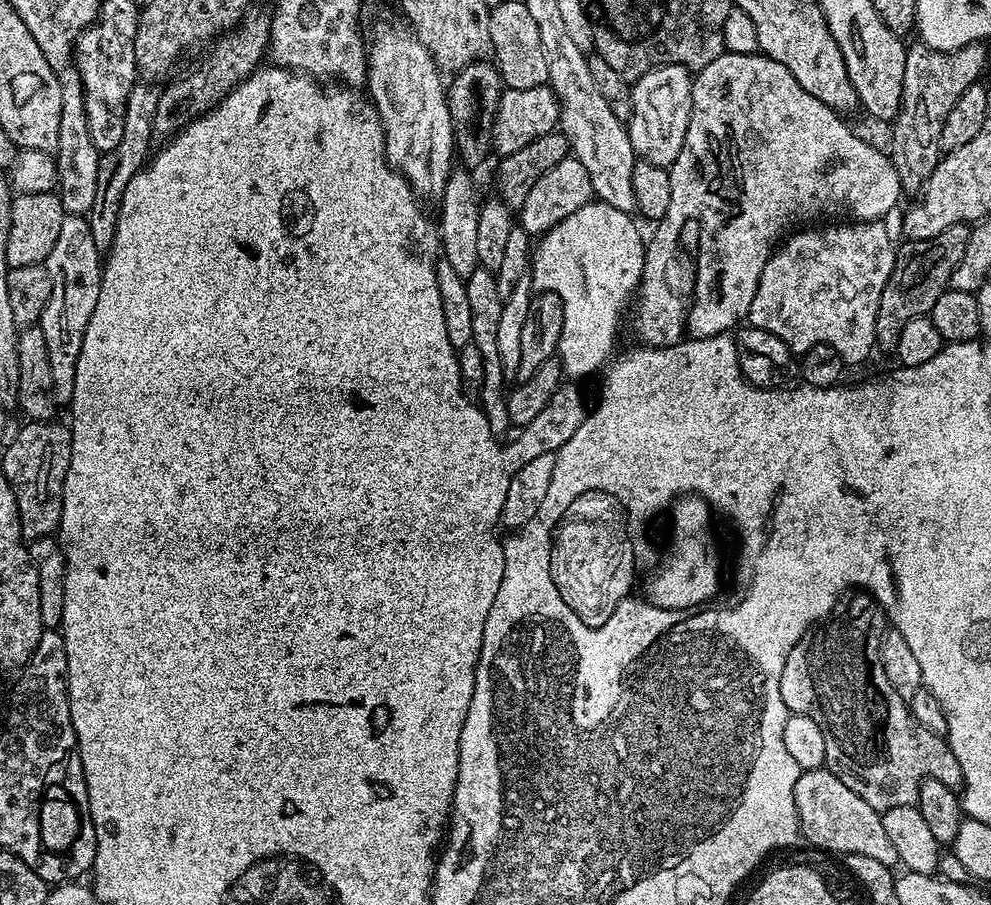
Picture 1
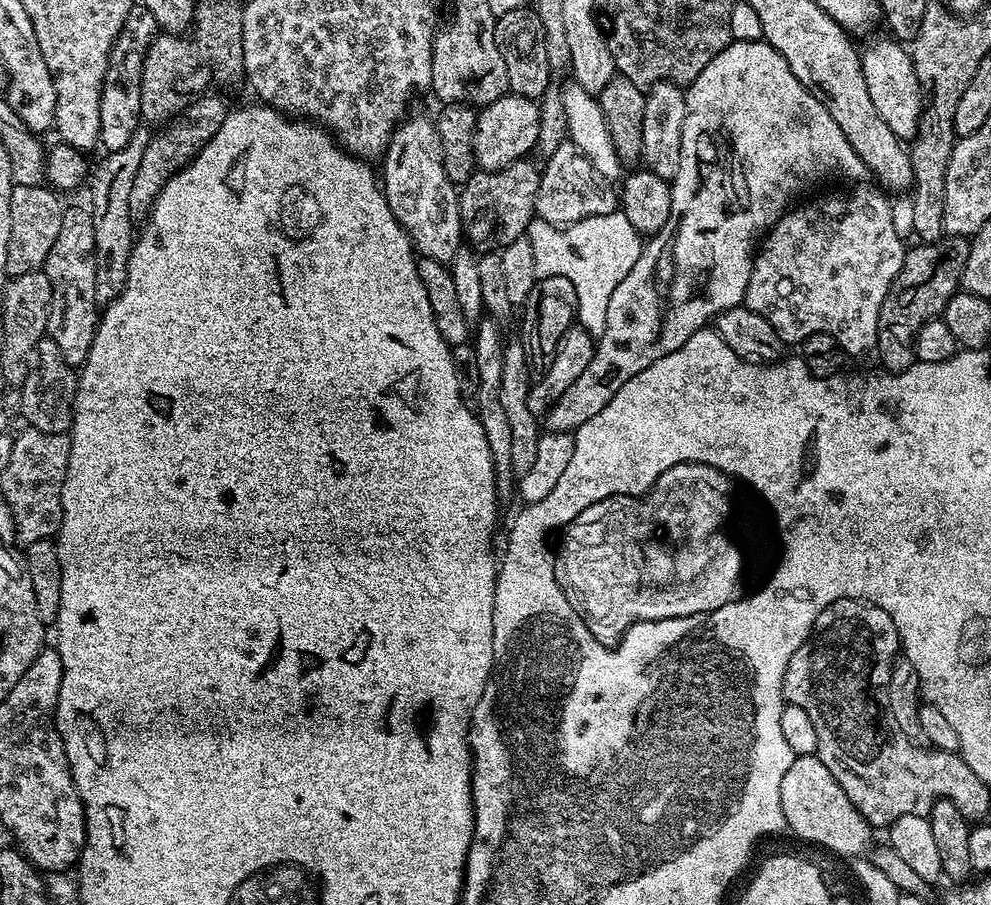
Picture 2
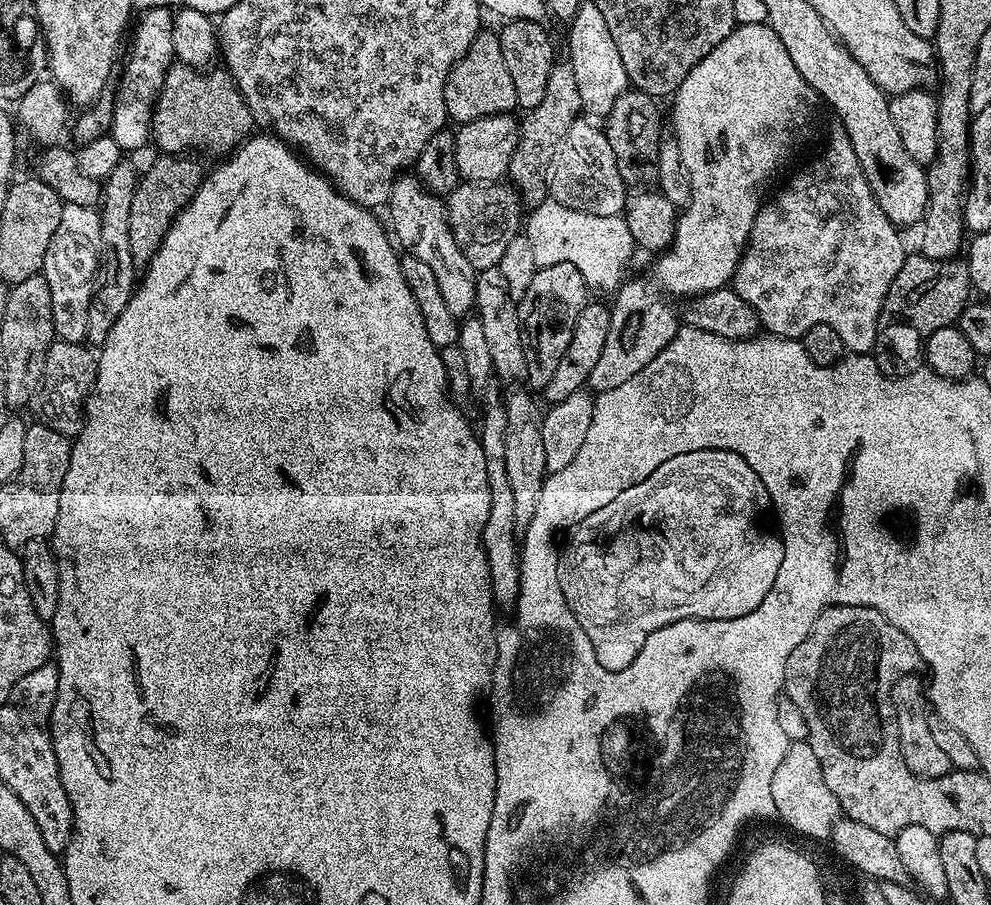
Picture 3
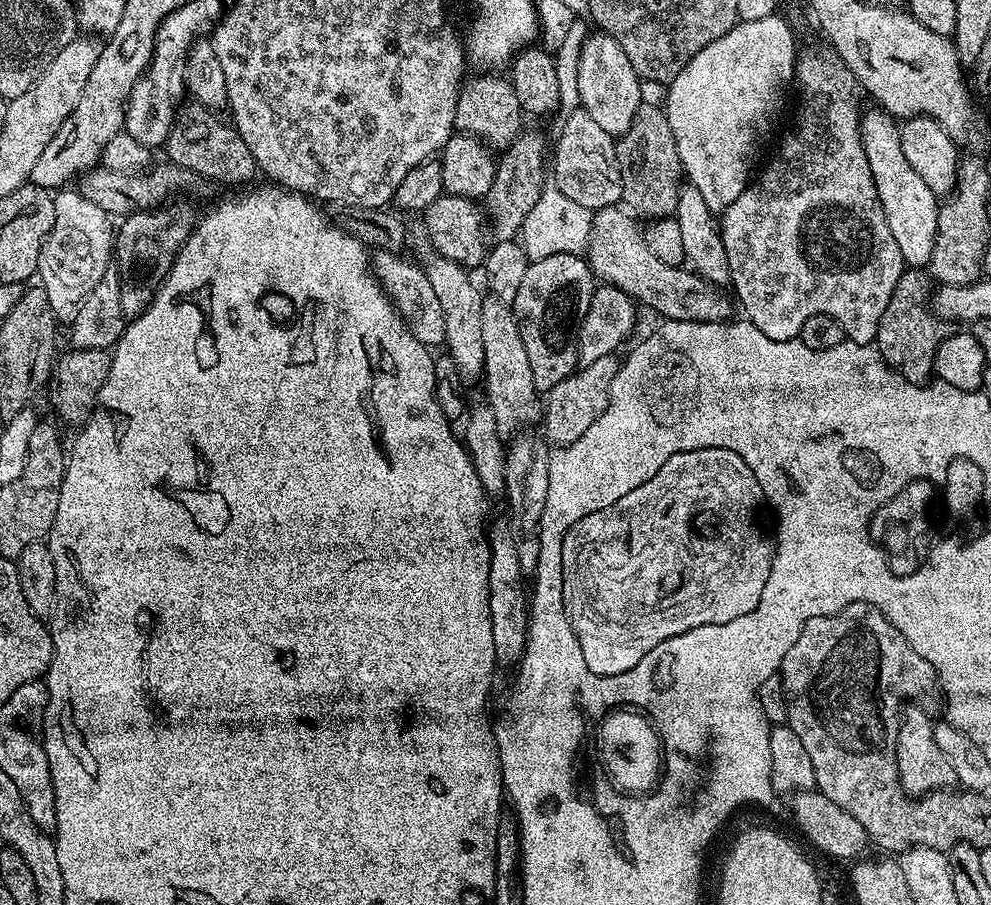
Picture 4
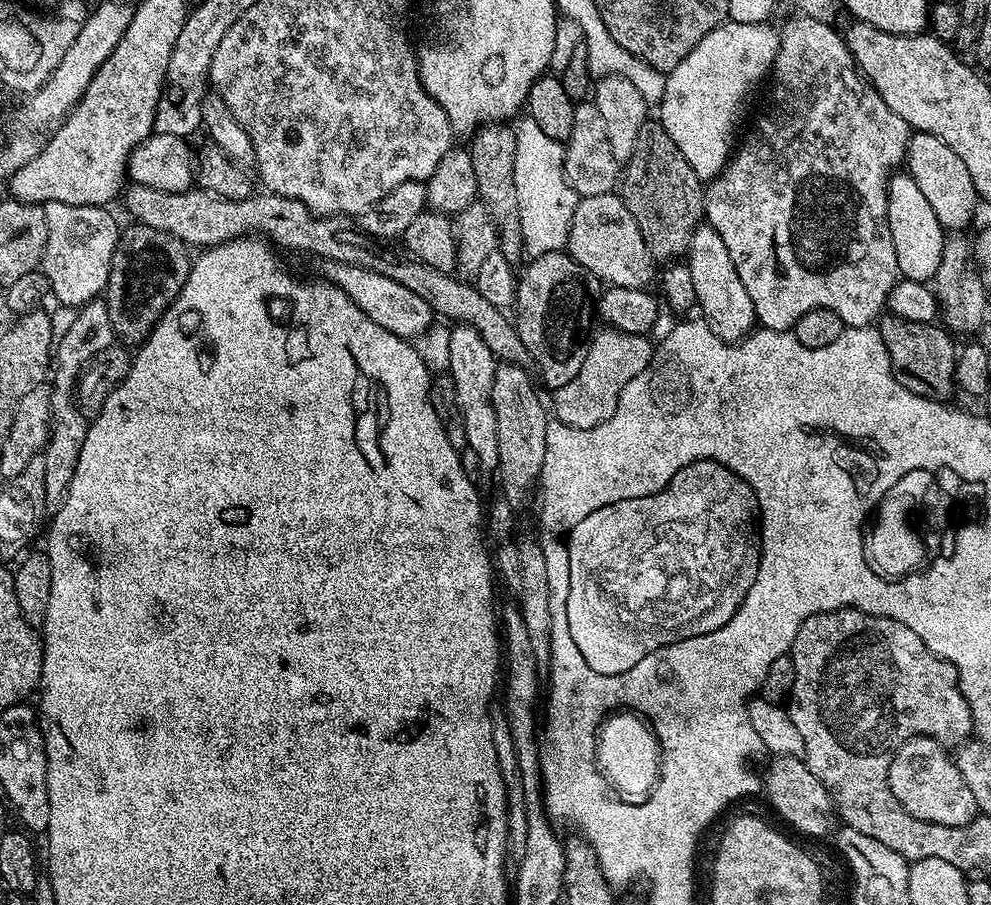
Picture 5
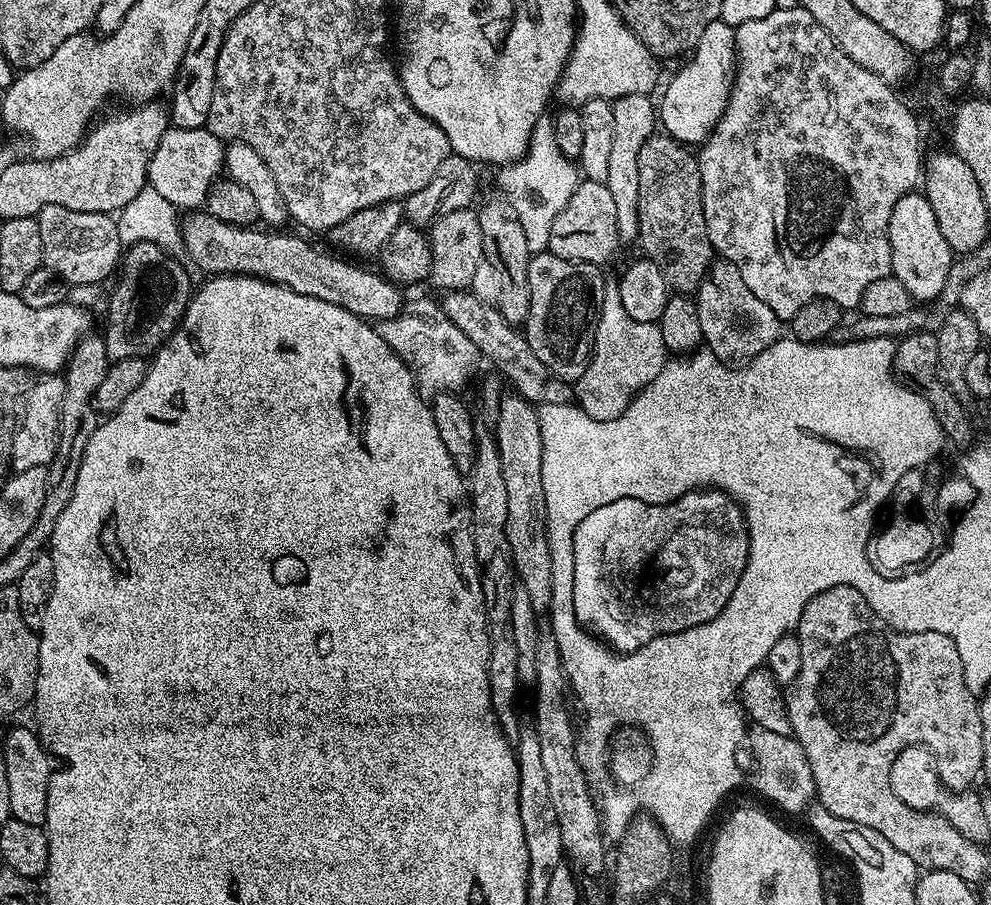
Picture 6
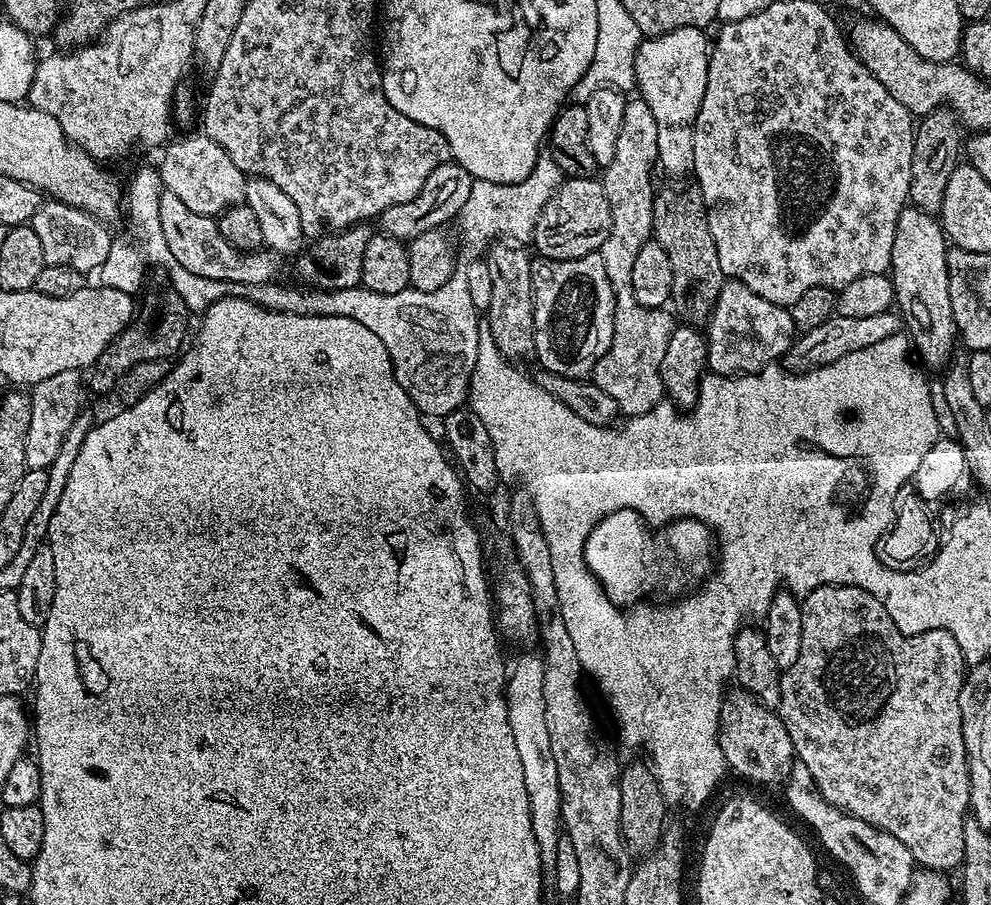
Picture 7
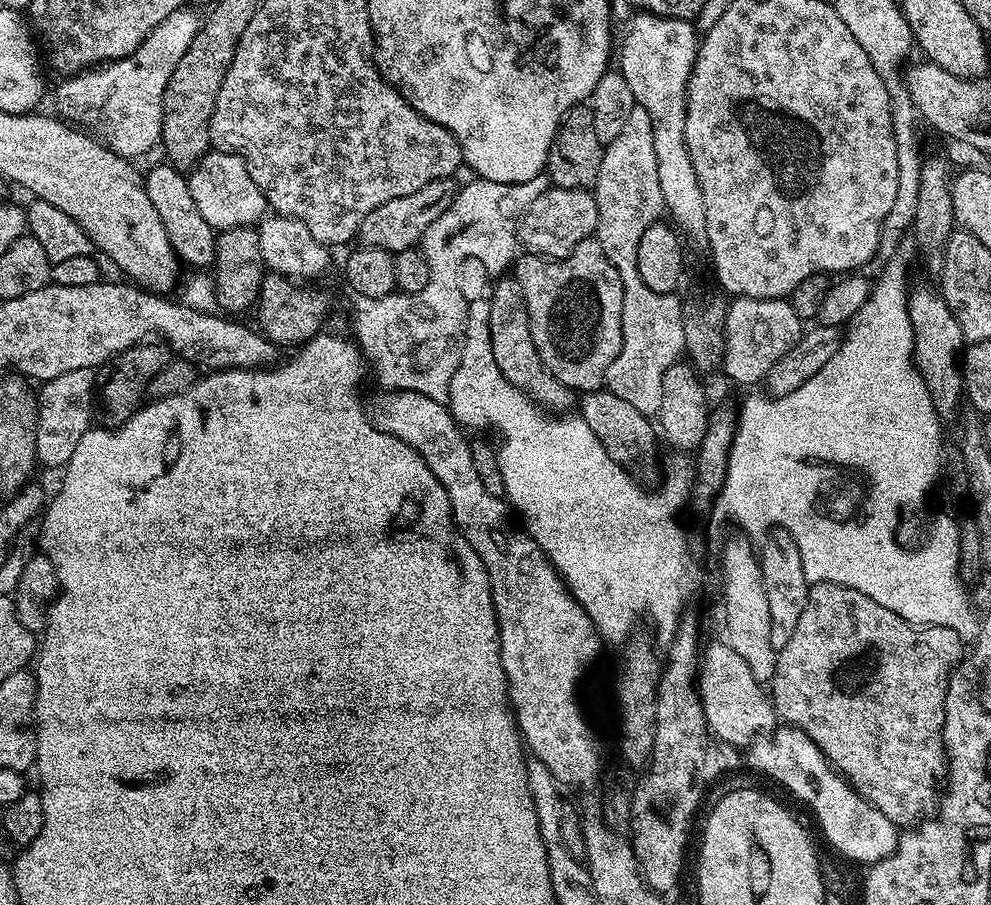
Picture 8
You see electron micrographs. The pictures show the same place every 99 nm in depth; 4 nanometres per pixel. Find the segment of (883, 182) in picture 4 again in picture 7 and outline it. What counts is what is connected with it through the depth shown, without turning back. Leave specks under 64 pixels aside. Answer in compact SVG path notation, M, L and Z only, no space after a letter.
M906 206L898 214L898 222L894 230L894 250L890 254L892 263L890 275L894 294L895 307L902 317L903 327L908 328L908 336L920 355L920 360L928 368L943 369L953 359L952 347L957 347L958 333L954 322L954 310L950 310L950 274L948 273L949 241L940 227L939 219L930 213L913 206Z

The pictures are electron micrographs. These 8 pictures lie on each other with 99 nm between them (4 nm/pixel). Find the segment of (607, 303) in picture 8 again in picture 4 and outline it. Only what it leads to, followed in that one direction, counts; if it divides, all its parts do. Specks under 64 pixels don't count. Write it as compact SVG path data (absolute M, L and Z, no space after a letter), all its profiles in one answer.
M571 252L570 254L550 254L550 258L542 258L529 263L522 286L518 289L518 298L510 306L512 314L517 320L518 331L522 336L522 343L526 346L527 357L530 358L530 369L534 378L534 386L540 394L546 394L558 382L567 376L573 375L578 368L578 334L580 323L590 310L590 298L598 287L592 275L592 268L583 255Z

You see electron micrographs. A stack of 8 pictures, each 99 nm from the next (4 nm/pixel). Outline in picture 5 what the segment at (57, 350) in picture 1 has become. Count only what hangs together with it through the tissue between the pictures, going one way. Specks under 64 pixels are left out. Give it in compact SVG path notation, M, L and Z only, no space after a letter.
M50 202L43 205L46 214L46 250L42 271L48 280L51 295L60 304L71 310L79 310L84 304L97 299L108 287L108 275L112 269L112 259L116 244L120 240L121 225L116 225L114 217L104 206L66 206L66 202Z

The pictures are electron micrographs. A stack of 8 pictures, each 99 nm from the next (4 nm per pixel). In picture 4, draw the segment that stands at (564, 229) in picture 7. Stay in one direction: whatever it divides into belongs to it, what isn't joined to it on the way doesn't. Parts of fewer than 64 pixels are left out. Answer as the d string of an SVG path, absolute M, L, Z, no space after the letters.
M623 207L595 209L592 229L586 249L586 259L592 275L605 285L622 290L633 301L645 304L652 312L664 316L665 321L712 322L723 324L733 319L734 300L727 291L703 280L684 266L661 262L646 246L641 225Z

